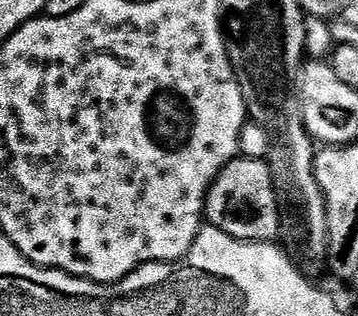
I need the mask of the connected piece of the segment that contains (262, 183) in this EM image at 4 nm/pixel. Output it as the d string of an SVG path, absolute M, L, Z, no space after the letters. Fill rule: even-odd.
M238 157L217 174L205 195L205 214L208 226L218 227L236 239L248 243L273 243L281 233L281 208L277 206L277 194L273 174L265 159Z

